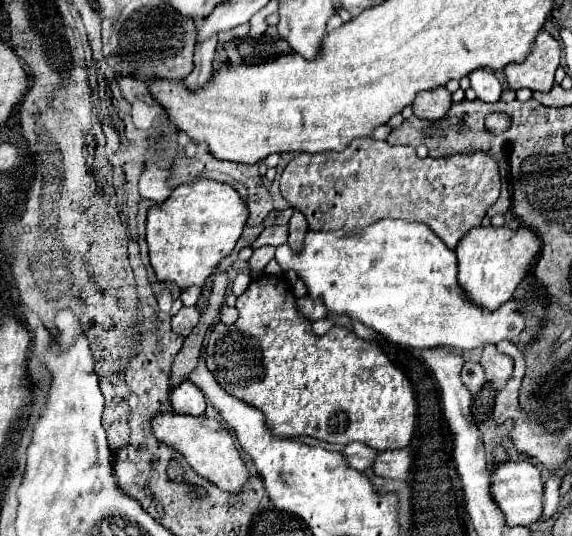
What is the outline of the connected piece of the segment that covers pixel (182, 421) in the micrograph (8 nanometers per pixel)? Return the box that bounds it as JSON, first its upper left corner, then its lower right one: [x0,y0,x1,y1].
[152,412,248,492]

